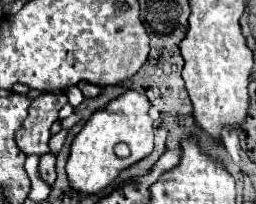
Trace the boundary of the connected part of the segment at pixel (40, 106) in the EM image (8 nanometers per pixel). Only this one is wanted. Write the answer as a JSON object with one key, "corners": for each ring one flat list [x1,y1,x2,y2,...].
{"corners":[[40,94,34,98,30,104,30,112,26,118,26,124,16,136,16,142,24,154,46,154,48,150,48,140,50,140,50,128,58,120,58,110,66,104,64,94]]}

